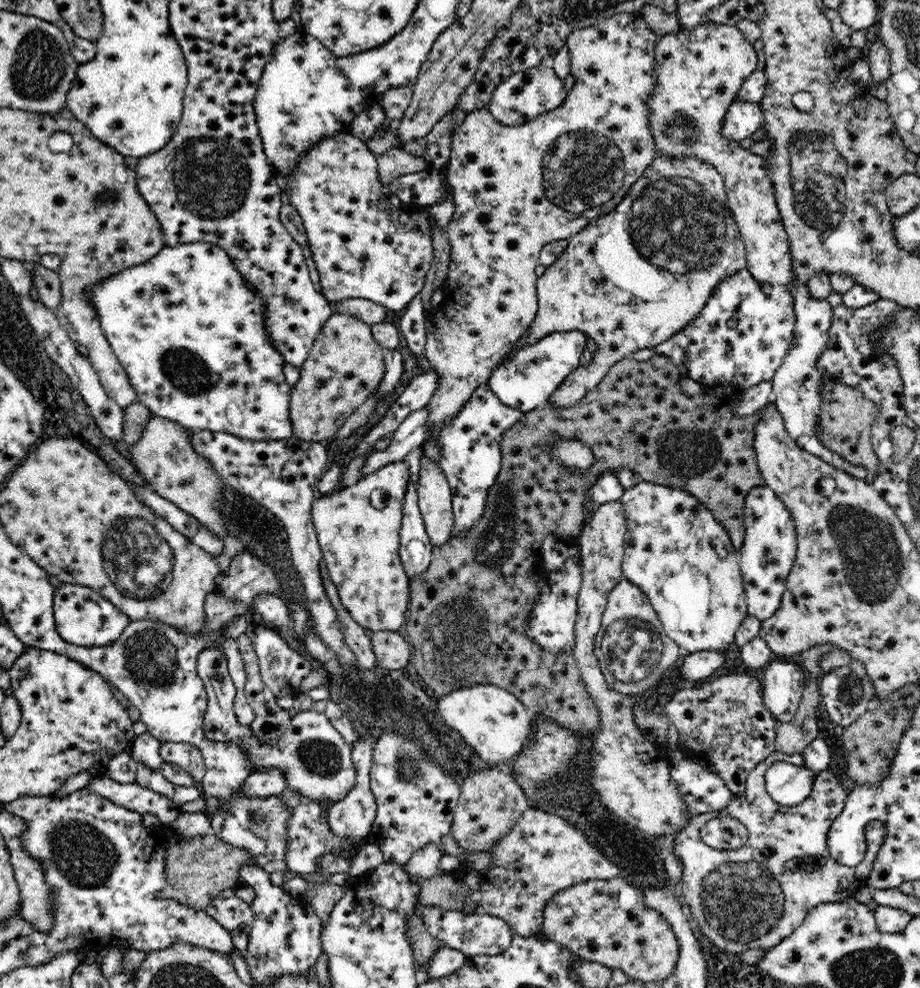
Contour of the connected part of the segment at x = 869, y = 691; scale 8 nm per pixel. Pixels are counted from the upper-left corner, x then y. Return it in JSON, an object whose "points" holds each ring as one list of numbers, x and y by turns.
{"points":[[852,659,849,665,837,667,828,673,819,675,818,683,821,701,831,722,842,726,844,729,854,724,860,715,874,706,874,686,864,665,856,659]]}

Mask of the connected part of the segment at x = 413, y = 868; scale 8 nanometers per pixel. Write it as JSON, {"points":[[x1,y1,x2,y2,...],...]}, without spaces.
{"points":[[441,843,425,844,420,850,416,850,405,863,405,871,409,874,409,878,419,880,419,884,424,884,426,880,441,876,438,871,440,858,445,854,444,847]]}

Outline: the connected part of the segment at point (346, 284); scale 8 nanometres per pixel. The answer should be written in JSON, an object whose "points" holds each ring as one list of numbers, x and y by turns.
{"points":[[340,131,333,135,334,136,330,136,330,138,320,140,318,144,314,144,314,146,312,146,312,148,303,155,303,157,299,160,299,163,287,175,275,172,278,185,281,187,283,202,292,206,292,209,296,209,298,215,302,217,313,261,315,262,317,271,319,272,319,290,321,291,321,294,325,296,326,300,329,300,330,302,340,302,346,299,365,298,366,300,371,300,373,303,380,304,380,306,386,308,388,312,404,310,404,308,412,302,412,298,418,295,422,290,426,275,431,267,433,259,431,224,438,223,438,225,442,225,445,230,448,222,452,220,454,212,456,212,456,205,454,204,453,199,453,189,449,187,447,180,445,180,446,170,439,170,443,172,444,185,446,185,446,190,444,190,446,191,446,196,444,196,444,200,442,200,442,202,436,202,436,204,425,206,409,205,402,202,398,197,396,197,396,195,392,194,389,185,384,184,379,179,377,171,377,157,368,151,366,144,357,140,352,133]]}

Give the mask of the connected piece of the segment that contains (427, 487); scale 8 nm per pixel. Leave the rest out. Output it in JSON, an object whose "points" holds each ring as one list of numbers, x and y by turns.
{"points":[[422,455,420,458,421,472,417,482,418,506,422,513,422,521,428,533,428,539,433,547,442,546,453,532,454,513,452,513,452,488,448,479,444,477,442,469,438,462,430,462,428,455]]}

